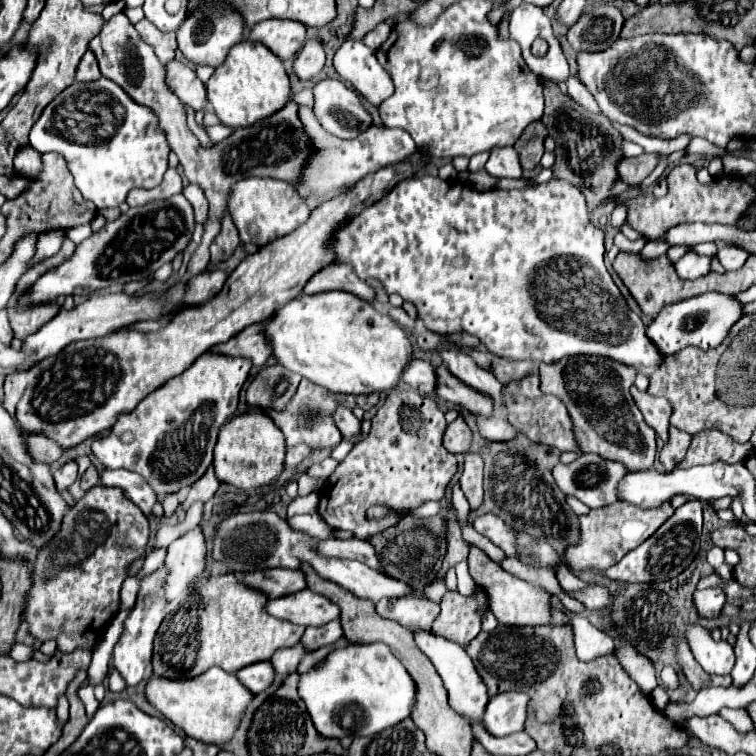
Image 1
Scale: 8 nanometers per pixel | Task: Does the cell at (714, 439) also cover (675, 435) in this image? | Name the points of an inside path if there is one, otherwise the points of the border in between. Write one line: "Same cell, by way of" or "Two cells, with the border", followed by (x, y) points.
Two cells, with the border (676, 468), (677, 465), (680, 462), (682, 462), (682, 460), (685, 458), (686, 452), (690, 447), (691, 435)

